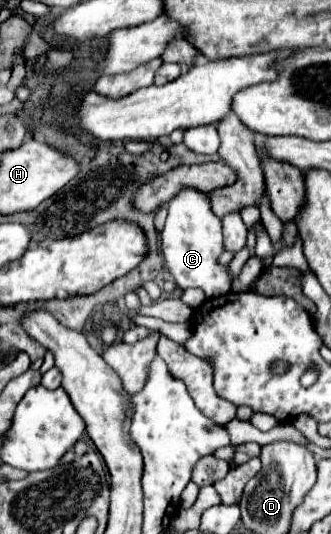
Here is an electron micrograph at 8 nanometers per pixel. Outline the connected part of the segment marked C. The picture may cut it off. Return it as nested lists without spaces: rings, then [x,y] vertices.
[[[196,188],[180,190],[168,202],[168,218],[160,236],[162,236],[162,252],[166,268],[172,272],[176,284],[182,290],[202,288],[208,298],[216,298],[220,294],[230,292],[232,276],[226,268],[218,266],[218,256],[224,252],[222,222],[216,214],[212,214],[212,206],[204,192]]]

